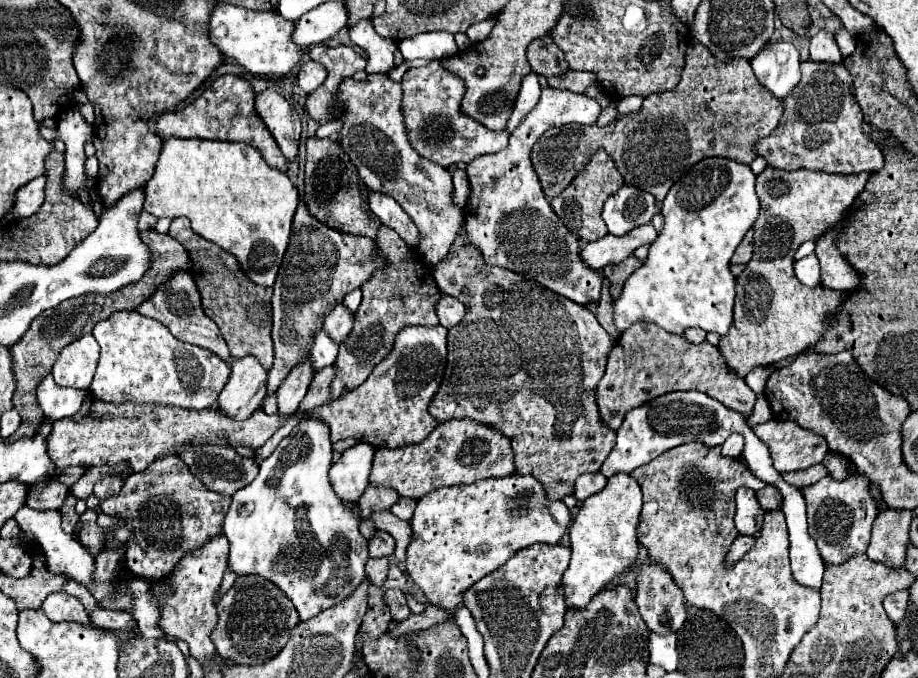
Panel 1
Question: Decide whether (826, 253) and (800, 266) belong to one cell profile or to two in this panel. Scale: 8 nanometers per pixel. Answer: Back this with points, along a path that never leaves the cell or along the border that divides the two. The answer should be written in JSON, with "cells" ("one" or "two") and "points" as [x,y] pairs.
{"cells":"two","points":[[815,252],[815,255],[817,255],[817,259],[820,263],[820,286]]}

